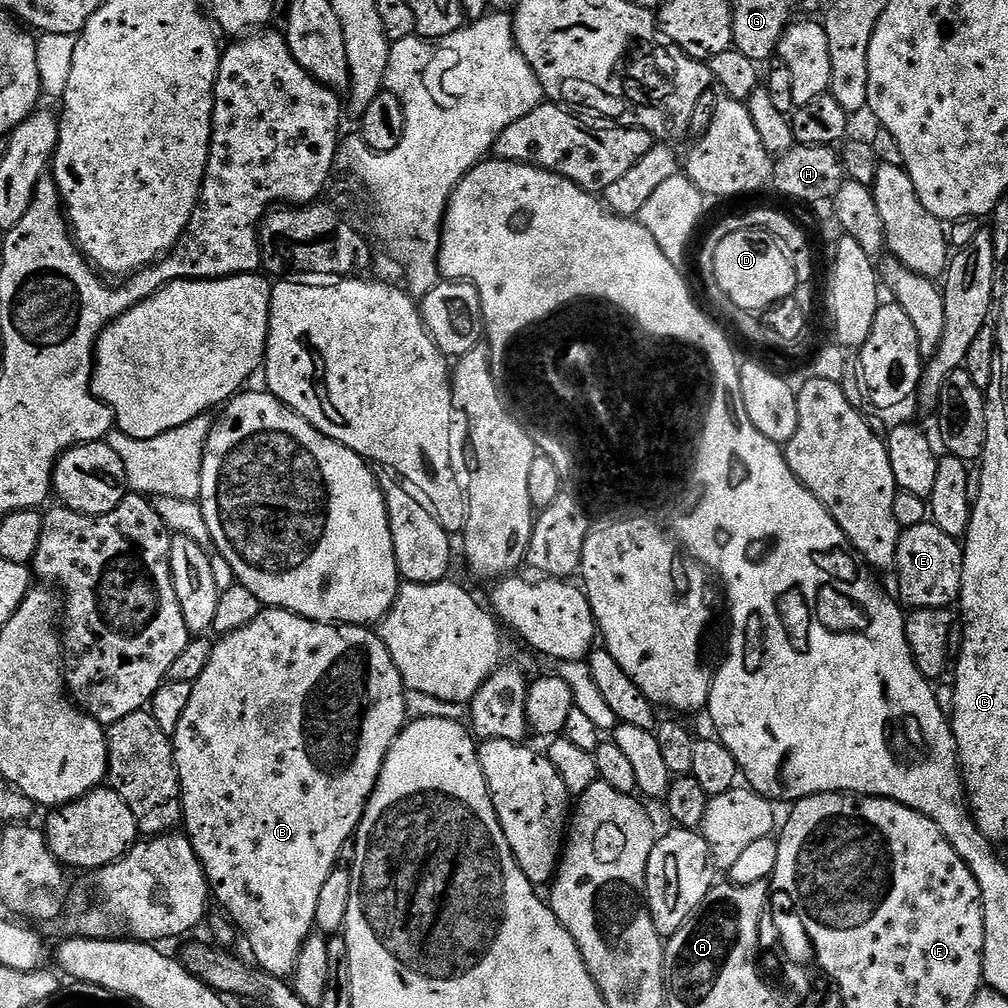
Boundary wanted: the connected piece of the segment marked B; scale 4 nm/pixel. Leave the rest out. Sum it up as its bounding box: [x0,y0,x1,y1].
[172,607,409,977]

